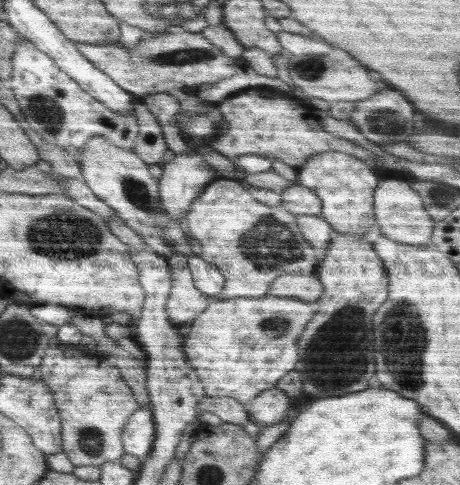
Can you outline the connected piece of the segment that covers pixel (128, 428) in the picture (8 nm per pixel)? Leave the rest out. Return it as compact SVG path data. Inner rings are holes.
M148 406L140 407L128 419L121 436L125 454L143 459L153 449L155 439L155 423L153 413Z

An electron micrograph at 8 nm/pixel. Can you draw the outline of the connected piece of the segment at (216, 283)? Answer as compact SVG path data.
M198 255L188 257L188 267L192 275L194 287L206 297L216 297L224 289L224 275L212 263L206 263Z

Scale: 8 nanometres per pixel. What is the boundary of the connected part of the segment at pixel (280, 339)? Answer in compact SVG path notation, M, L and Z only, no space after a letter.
M264 296L211 300L196 320L191 322L183 351L189 364L200 378L206 395L216 398L232 398L248 404L260 393L272 389L287 372L295 369L298 362L297 340L316 314L317 304L303 300Z

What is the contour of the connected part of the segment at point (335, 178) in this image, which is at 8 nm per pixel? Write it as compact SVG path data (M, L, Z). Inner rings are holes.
M321 152L311 156L304 166L298 168L299 184L310 188L318 195L322 204L321 218L326 220L335 232L350 236L365 236L376 224L372 208L372 192L378 186L378 176L363 160L344 152Z

